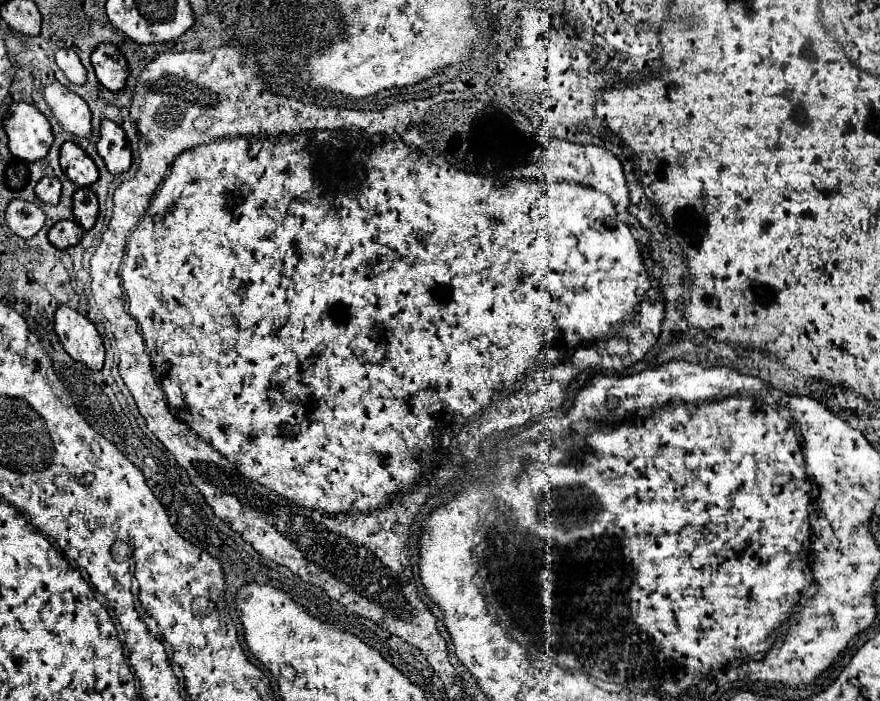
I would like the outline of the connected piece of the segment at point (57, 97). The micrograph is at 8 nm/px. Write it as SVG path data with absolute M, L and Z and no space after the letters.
M51 82L43 88L43 98L55 114L57 122L75 136L89 136L91 132L91 112L87 102L73 90L59 82Z

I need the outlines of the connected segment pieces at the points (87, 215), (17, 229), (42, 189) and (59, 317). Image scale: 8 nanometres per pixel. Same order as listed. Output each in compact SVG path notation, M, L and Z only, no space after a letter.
M79 188L73 194L73 214L77 224L89 230L97 218L97 196L91 188Z
M11 200L5 212L5 220L13 234L21 238L31 238L43 228L45 216L37 204L25 200Z
M47 176L47 178L39 180L35 192L37 192L39 200L43 200L47 204L57 204L59 202L59 196L61 196L61 182L57 178Z
M59 306L55 312L55 332L69 356L87 364L93 370L103 368L105 348L95 324L69 306Z

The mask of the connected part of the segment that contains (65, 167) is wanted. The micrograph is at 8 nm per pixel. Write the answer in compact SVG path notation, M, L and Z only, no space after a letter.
M65 142L61 146L59 160L61 160L61 170L77 186L91 186L99 178L99 172L95 168L93 160L83 152L81 146L77 146L73 142Z

